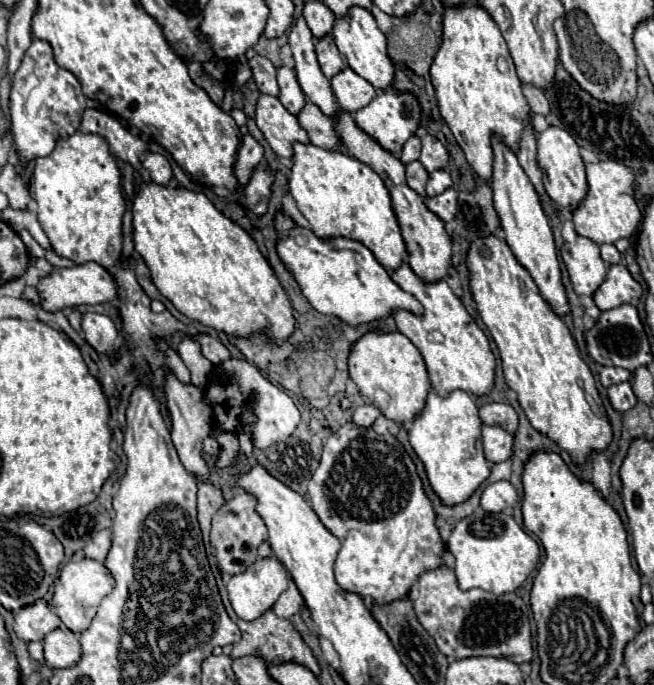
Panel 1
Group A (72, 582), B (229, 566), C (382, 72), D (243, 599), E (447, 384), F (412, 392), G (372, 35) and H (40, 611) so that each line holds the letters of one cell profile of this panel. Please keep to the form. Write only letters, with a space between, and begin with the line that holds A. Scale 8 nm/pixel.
A
B
C G
D
E
F
H

